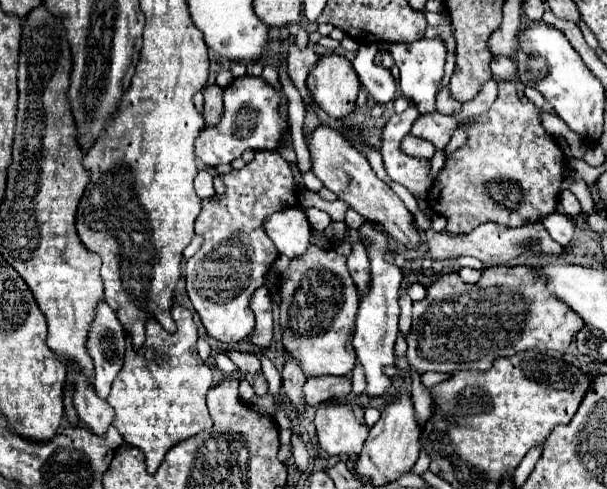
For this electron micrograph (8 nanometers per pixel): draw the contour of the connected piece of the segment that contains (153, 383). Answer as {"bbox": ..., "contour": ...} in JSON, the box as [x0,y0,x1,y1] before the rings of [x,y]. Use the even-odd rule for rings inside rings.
{"bbox":[106,303,212,473],"contour":[[[174,303],[170,313],[176,319],[176,333],[164,331],[164,327],[150,317],[146,321],[146,341],[142,349],[134,349],[130,337],[126,337],[124,367],[114,379],[106,399],[116,413],[114,427],[124,441],[144,451],[148,473],[156,473],[172,445],[212,427],[206,407],[206,393],[212,387],[212,369],[196,351],[196,323],[184,305]]]}

